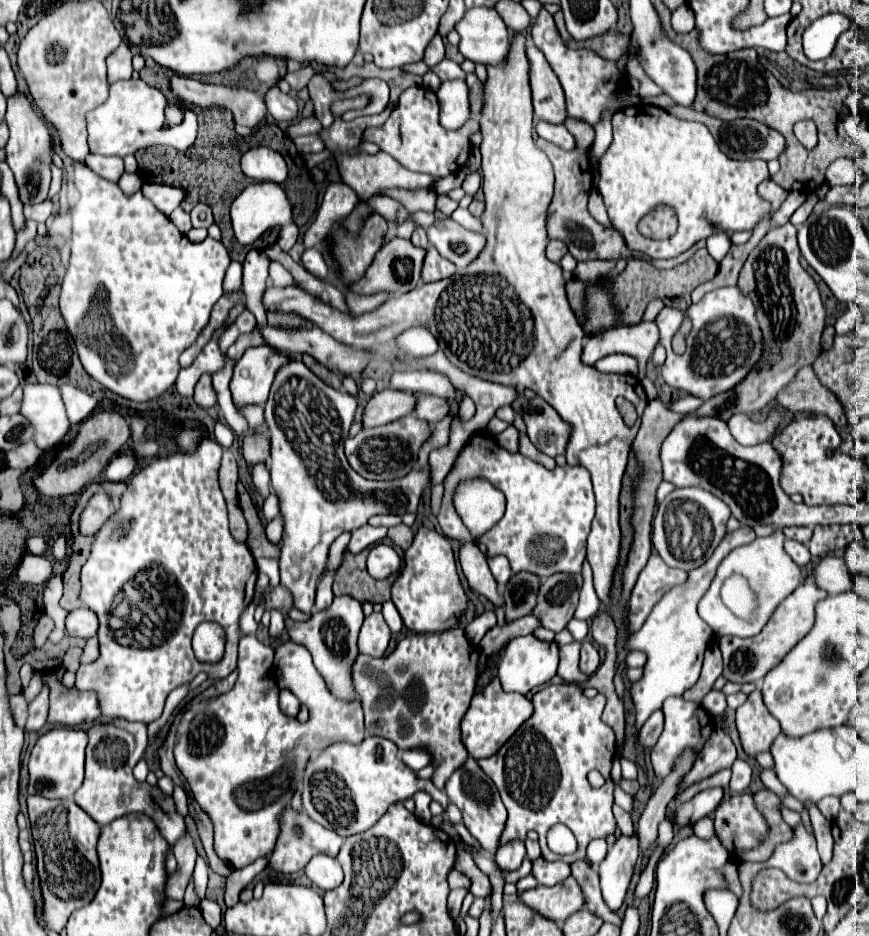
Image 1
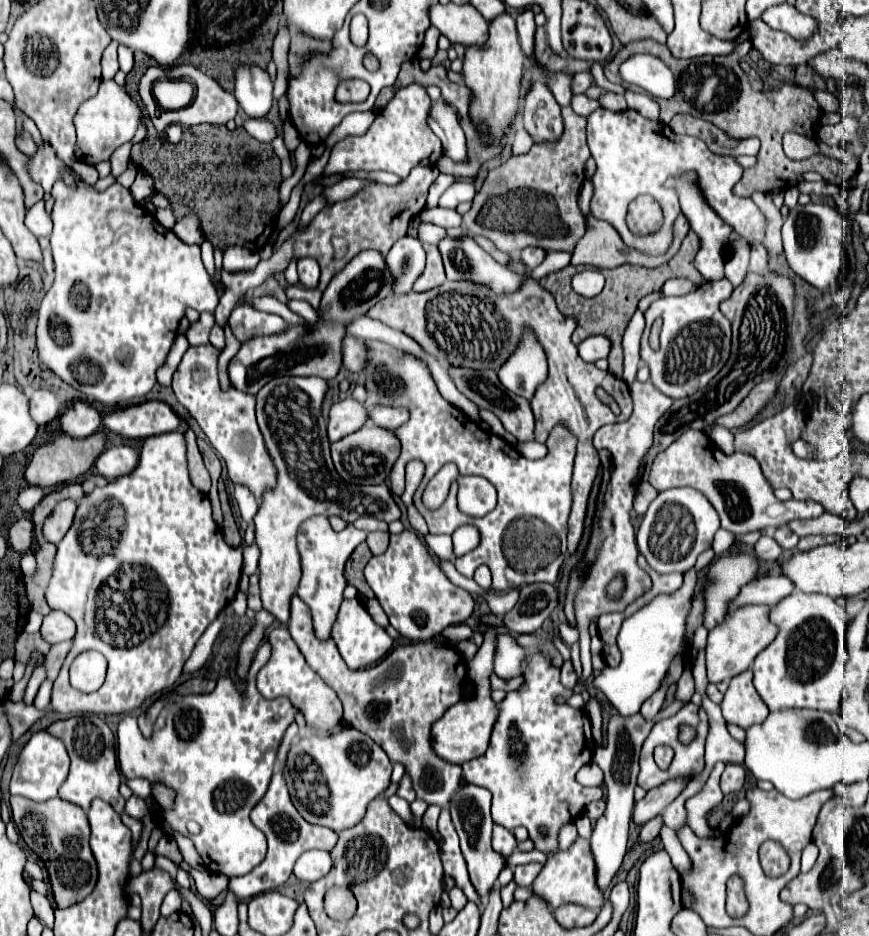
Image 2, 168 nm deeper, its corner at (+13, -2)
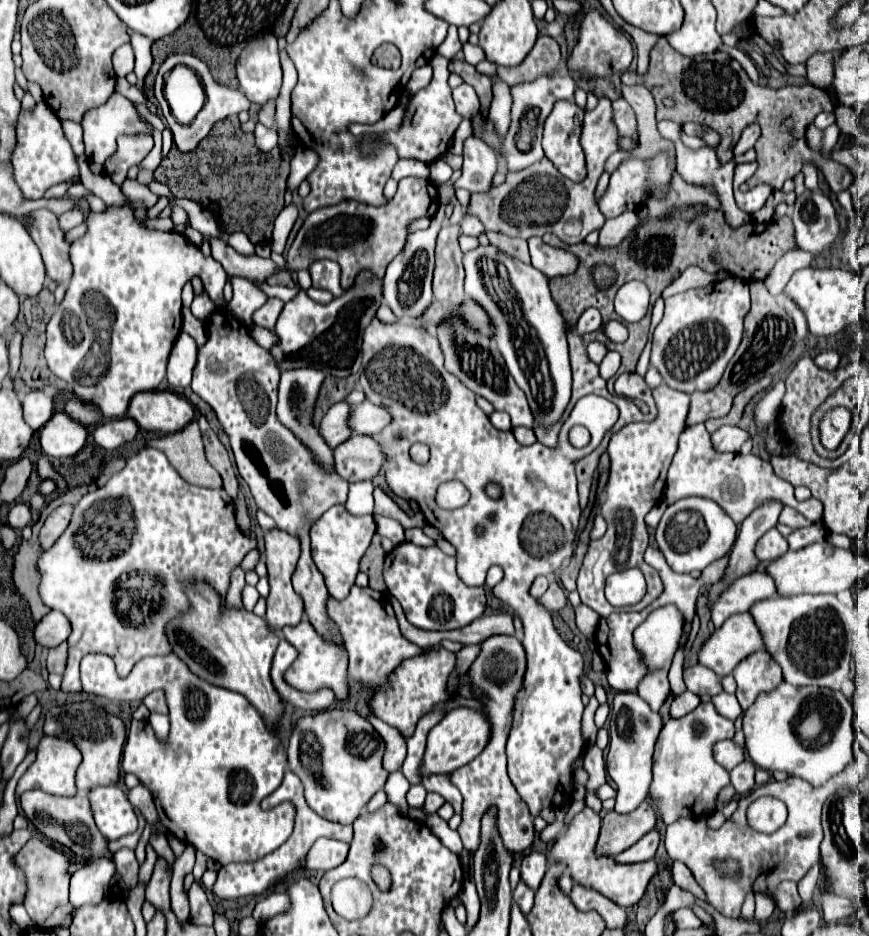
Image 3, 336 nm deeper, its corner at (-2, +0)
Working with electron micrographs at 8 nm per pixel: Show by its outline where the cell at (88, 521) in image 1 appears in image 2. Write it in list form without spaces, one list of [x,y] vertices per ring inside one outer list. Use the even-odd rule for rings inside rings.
[[[62,500],[62,502],[56,504],[56,508],[44,520],[44,526],[42,526],[42,534],[48,542],[52,542],[52,544],[60,542],[60,538],[68,532],[68,526],[72,524],[74,510],[76,510],[74,500]]]

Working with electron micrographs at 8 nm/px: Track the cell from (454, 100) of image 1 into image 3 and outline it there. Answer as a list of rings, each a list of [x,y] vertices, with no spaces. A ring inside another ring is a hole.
[[[469,136],[463,142],[463,176],[453,184],[454,189],[465,188],[469,192],[485,192],[491,188],[493,174],[497,170],[497,154],[481,138]]]

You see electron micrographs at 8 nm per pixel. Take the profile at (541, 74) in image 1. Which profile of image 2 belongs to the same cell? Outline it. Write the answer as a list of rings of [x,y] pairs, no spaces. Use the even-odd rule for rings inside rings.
[[[540,80],[532,82],[532,90],[526,94],[524,128],[532,136],[534,144],[556,142],[564,132],[560,106],[548,86]]]

